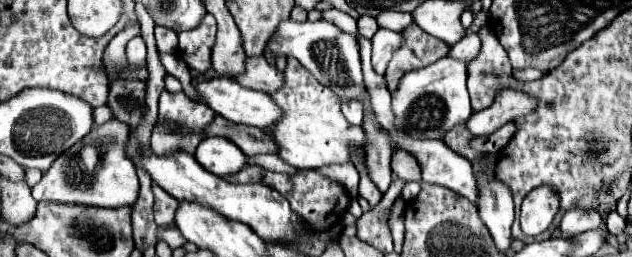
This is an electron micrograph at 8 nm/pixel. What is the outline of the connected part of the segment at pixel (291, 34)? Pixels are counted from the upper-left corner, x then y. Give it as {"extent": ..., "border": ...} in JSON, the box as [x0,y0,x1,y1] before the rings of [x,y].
{"extent":[266,17,366,101],"border":[[[286,17],[280,21],[278,29],[266,43],[266,49],[274,53],[274,57],[288,57],[294,55],[320,83],[330,87],[336,95],[344,95],[348,99],[364,101],[366,89],[362,83],[362,67],[360,67],[360,53],[354,35],[348,35],[334,27],[328,21],[294,21]]]}

